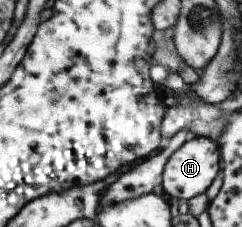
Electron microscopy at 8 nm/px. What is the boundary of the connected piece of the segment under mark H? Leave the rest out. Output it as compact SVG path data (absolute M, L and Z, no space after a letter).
M196 136L186 140L176 151L170 154L161 173L161 186L164 193L178 200L188 201L190 198L204 194L212 179L218 173L219 149L217 144L204 136Z

